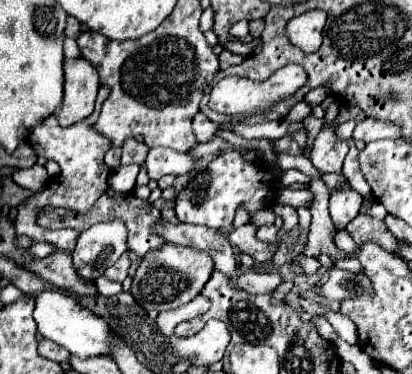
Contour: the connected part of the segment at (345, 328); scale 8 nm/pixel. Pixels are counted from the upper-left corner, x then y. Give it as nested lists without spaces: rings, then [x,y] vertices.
[[[328,313],[326,319],[332,323],[334,331],[336,331],[344,341],[356,343],[356,327],[354,327],[354,323],[352,323],[348,317],[344,317],[344,315],[340,315],[340,313]]]

